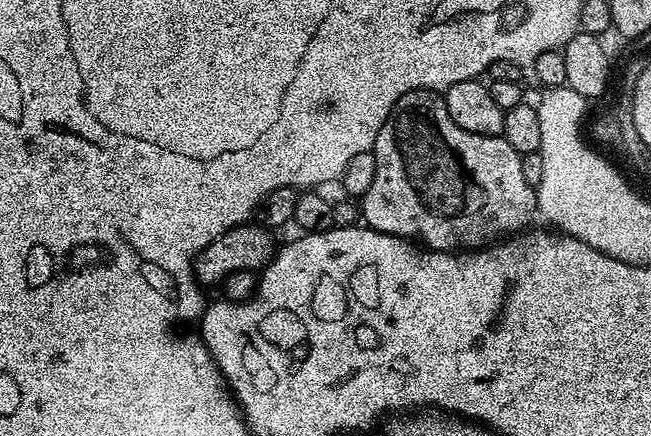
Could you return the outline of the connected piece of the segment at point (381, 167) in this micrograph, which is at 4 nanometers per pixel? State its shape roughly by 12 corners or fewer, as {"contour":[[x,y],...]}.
{"contour":[[402,94],[362,220],[438,252],[529,227],[503,135]]}

